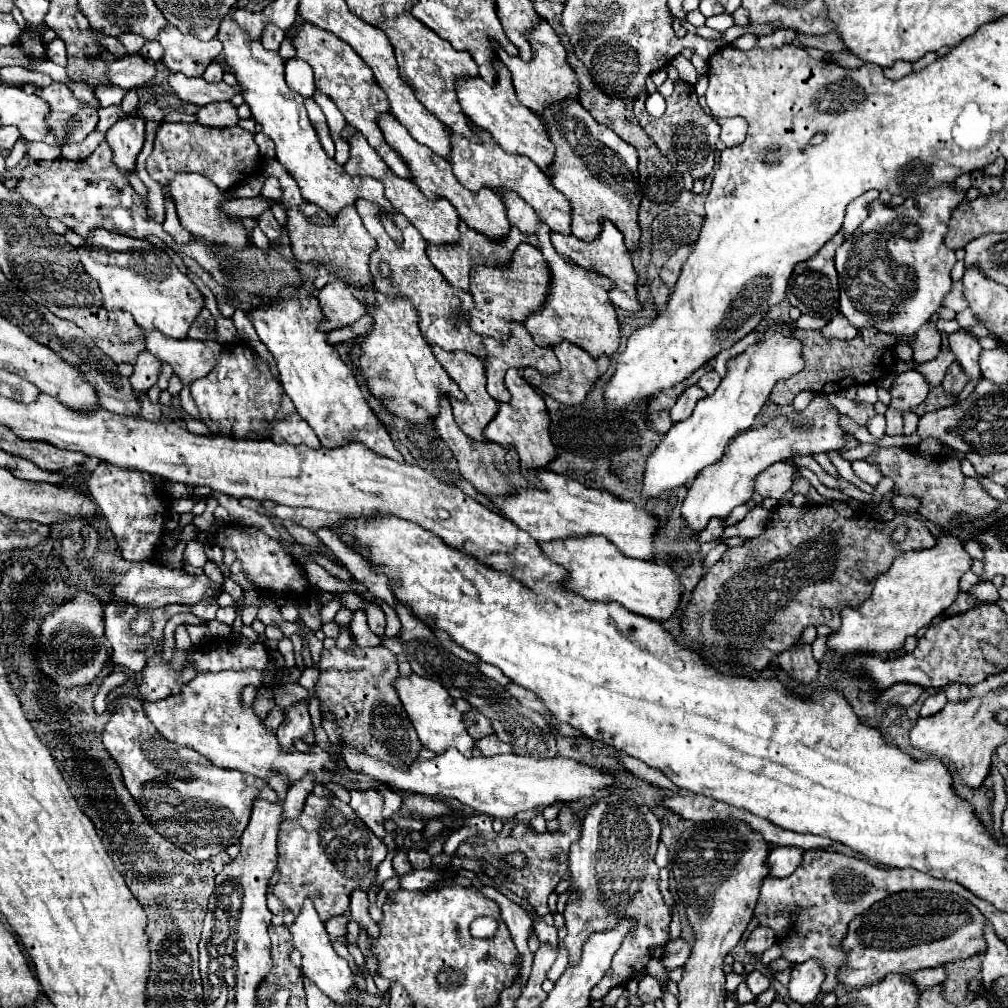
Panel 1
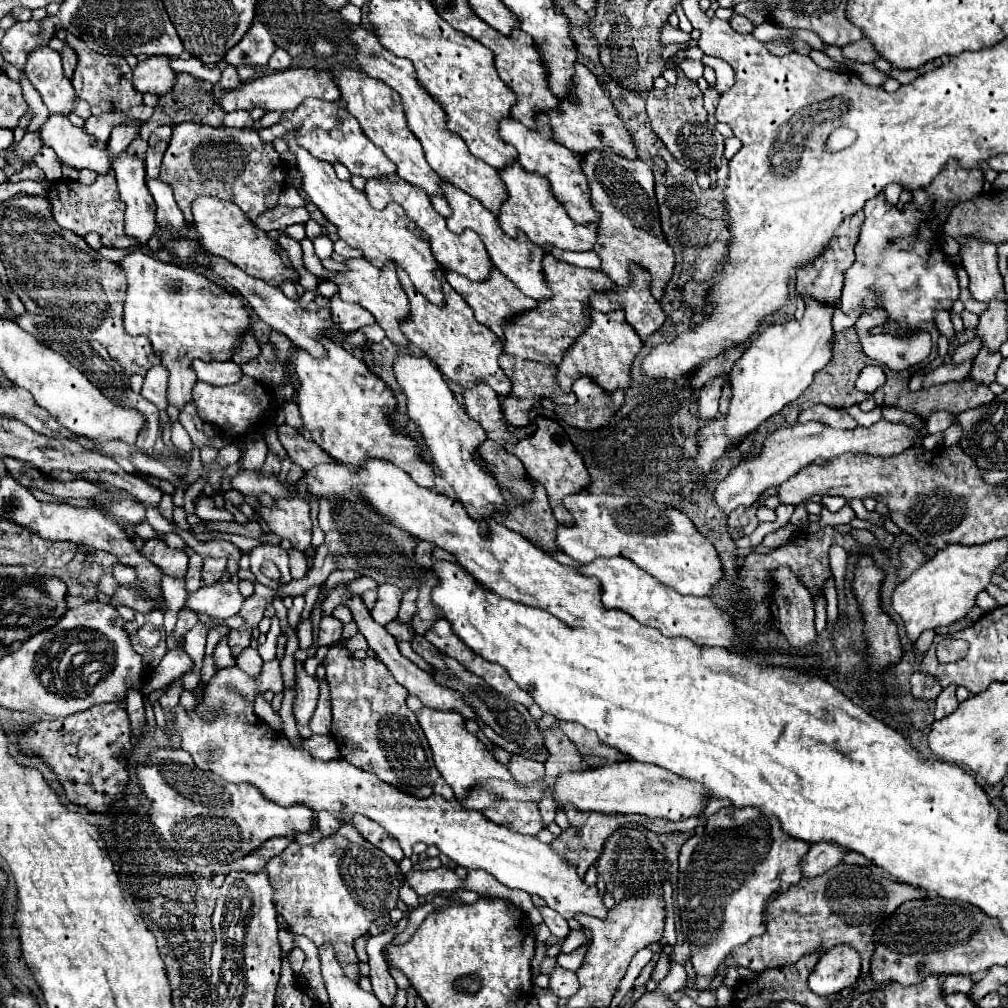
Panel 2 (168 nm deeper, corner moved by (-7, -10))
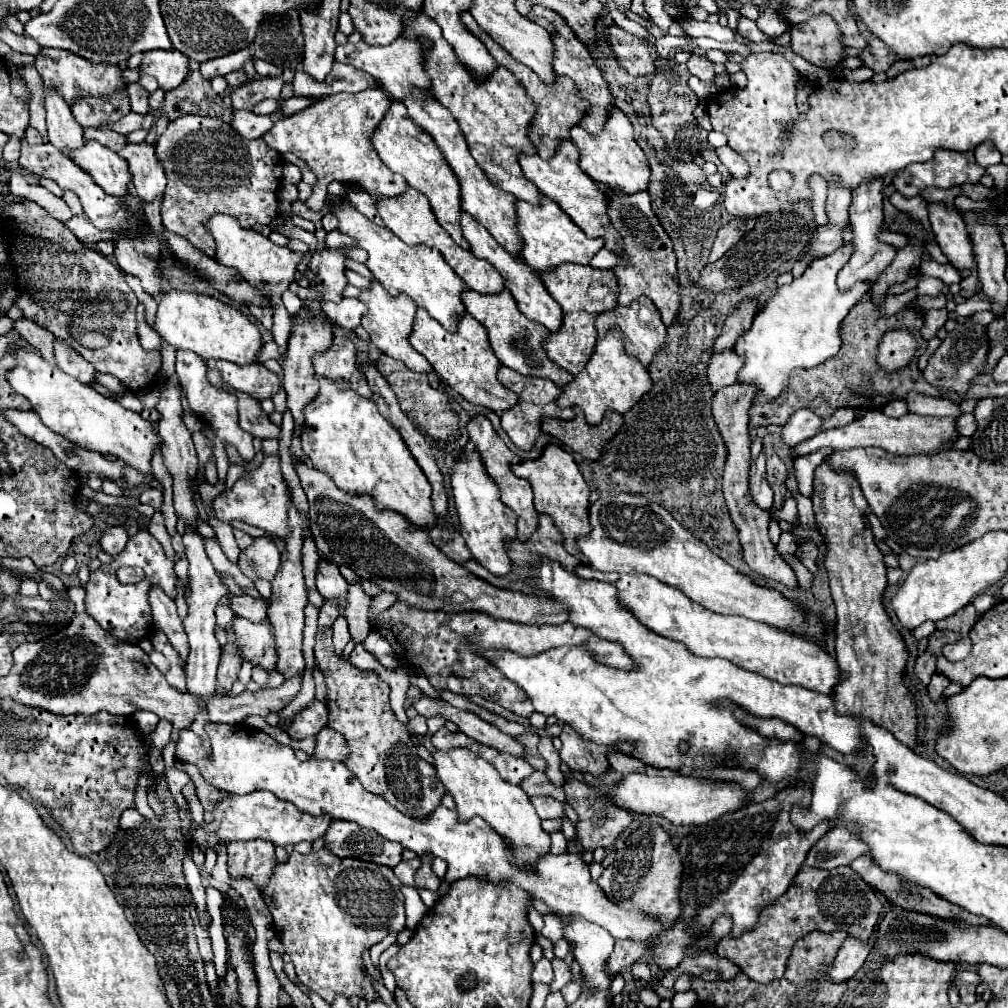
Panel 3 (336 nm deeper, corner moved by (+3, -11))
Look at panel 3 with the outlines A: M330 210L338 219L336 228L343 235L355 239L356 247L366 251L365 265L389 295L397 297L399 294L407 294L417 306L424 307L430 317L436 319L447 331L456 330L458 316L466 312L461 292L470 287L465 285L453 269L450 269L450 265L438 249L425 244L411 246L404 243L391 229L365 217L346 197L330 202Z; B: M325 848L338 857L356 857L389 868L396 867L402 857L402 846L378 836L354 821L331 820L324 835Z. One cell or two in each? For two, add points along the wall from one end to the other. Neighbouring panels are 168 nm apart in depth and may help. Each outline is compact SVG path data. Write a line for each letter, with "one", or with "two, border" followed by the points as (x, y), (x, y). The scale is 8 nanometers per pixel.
A: one
B: one

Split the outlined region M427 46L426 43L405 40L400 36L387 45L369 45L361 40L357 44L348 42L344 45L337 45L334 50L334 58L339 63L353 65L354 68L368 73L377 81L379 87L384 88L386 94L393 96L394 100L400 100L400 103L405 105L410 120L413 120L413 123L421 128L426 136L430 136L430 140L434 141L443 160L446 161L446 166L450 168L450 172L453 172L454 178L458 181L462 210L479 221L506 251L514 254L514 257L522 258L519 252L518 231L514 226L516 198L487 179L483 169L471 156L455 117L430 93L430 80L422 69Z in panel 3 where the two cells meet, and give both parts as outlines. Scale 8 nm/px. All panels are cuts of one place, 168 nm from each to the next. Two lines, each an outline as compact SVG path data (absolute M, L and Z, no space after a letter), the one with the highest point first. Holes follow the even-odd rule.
M400 36L387 45L369 45L369 43L361 40L357 44L348 42L344 45L337 45L334 50L334 58L339 63L353 65L354 68L368 73L377 81L379 87L384 88L386 94L393 96L394 100L401 100L413 88L430 92L429 77L422 69L427 46L426 43L405 40Z
M419 88L410 90L406 97L401 98L400 103L408 109L410 120L413 120L413 123L421 128L426 136L430 136L430 140L434 141L443 160L446 161L446 166L450 168L450 172L453 172L460 188L462 210L479 221L482 227L485 227L506 251L514 254L514 257L522 258L521 252L519 252L518 231L514 226L514 201L516 198L487 179L483 169L471 156L461 128L449 109L441 105L440 101L437 101L430 92Z

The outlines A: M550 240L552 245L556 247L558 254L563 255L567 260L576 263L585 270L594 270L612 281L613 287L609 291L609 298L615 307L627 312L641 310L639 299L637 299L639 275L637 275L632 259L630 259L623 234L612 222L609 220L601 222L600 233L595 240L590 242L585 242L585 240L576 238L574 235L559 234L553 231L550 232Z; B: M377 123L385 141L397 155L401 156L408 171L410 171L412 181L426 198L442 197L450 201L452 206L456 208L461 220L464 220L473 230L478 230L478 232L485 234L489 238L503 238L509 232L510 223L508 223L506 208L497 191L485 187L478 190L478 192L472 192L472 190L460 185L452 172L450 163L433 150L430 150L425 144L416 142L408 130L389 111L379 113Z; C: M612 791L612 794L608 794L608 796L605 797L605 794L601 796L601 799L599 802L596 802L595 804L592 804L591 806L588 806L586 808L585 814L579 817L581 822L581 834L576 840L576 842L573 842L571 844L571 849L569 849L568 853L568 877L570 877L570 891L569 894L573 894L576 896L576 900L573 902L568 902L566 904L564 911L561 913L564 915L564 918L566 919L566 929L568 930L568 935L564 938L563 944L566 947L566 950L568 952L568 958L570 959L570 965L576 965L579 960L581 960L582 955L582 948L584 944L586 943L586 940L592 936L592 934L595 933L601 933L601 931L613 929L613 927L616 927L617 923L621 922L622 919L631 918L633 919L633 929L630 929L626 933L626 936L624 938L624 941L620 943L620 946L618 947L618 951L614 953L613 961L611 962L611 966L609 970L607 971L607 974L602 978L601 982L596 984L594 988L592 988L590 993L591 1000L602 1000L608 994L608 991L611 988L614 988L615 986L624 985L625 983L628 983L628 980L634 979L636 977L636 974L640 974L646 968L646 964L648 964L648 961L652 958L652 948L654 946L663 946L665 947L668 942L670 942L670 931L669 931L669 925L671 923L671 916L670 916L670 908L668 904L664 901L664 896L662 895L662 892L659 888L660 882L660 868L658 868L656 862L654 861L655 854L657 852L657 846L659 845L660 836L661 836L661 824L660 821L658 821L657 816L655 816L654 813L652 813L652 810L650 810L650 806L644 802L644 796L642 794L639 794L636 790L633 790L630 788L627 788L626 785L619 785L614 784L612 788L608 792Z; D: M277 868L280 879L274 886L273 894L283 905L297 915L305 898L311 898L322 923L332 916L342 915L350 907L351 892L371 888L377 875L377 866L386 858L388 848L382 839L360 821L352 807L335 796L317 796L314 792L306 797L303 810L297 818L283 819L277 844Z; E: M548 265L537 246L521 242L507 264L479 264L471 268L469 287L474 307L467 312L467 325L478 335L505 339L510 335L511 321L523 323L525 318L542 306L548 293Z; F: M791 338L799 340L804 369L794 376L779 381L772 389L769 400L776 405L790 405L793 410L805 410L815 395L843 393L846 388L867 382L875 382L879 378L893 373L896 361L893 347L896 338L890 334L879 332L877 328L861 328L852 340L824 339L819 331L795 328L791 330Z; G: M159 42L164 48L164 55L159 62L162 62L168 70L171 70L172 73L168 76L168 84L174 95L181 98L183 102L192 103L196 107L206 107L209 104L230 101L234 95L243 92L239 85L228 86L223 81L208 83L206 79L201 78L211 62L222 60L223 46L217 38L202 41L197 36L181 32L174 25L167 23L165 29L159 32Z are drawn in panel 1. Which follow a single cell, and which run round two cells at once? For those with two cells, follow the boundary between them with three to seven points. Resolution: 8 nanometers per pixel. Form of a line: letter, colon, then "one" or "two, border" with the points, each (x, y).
A: one
B: one
C: one
D: one
E: one
F: two, border (815, 394), (811, 390), (804, 389), (793, 398), (791, 403)
G: two, border (172, 72), (176, 71), (189, 76), (200, 77)

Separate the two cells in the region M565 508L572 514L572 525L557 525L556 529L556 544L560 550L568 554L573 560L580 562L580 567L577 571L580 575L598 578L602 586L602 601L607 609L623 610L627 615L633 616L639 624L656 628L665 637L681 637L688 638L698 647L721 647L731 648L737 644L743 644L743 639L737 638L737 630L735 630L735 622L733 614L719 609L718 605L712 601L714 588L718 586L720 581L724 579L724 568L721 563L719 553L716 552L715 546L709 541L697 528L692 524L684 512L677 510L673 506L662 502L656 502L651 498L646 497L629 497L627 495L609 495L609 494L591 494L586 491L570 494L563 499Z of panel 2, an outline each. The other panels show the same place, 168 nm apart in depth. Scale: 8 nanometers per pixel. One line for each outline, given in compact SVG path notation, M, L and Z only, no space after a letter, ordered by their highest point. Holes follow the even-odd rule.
M586 491L570 494L563 499L572 514L572 525L557 525L556 544L580 564L590 564L596 558L623 557L635 562L656 580L674 588L683 595L712 597L714 588L724 579L724 568L715 546L692 524L684 512L646 497L627 495L591 494Z
M623 557L612 558L596 558L590 564L582 564L577 571L580 575L598 578L602 586L602 601L607 609L623 610L627 615L633 616L639 624L656 628L665 637L681 637L688 638L698 647L721 647L731 648L737 644L743 644L743 639L737 638L737 630L735 630L735 622L733 614L719 609L718 605L712 601L710 597L697 597L691 595L683 595L674 588L663 584L656 580L655 576L643 571L635 562Z

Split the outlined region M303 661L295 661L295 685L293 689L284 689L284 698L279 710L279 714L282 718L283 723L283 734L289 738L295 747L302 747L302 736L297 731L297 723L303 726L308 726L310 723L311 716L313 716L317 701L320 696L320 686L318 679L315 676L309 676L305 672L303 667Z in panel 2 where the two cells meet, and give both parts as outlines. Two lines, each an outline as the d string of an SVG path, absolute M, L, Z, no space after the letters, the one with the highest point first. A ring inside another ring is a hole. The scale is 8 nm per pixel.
M295 661L295 685L293 714L296 723L308 726L320 696L320 686L315 676L309 676L303 667L303 661Z
M284 689L284 698L279 710L283 723L283 734L289 738L295 747L302 747L302 736L297 731L297 723L293 714L294 689Z

